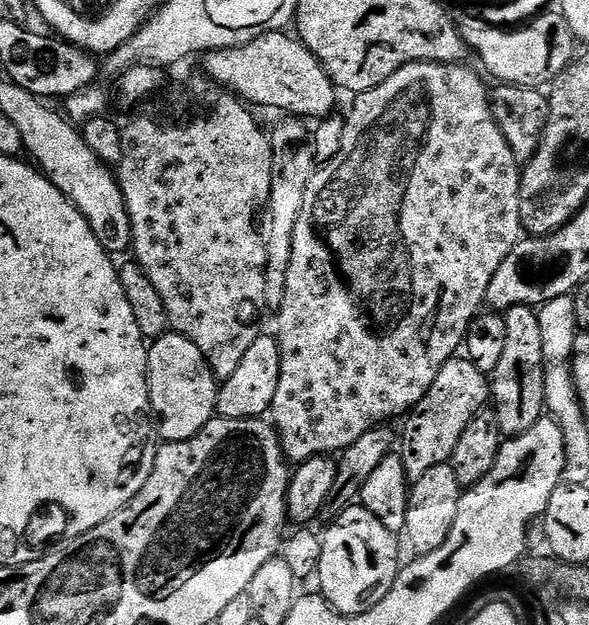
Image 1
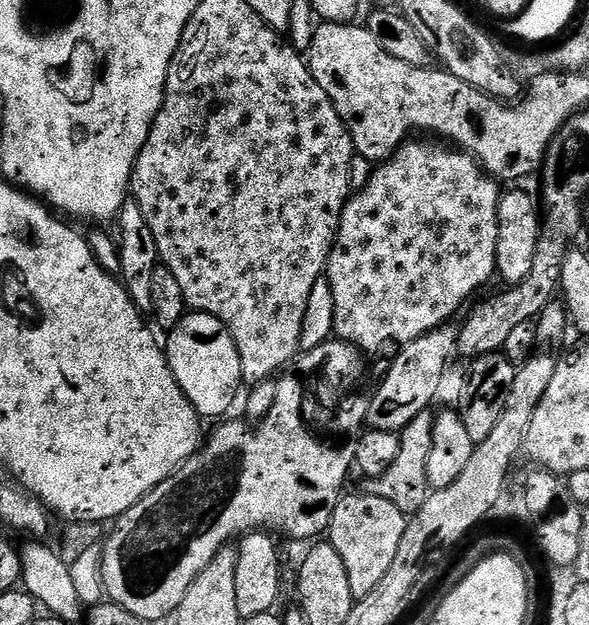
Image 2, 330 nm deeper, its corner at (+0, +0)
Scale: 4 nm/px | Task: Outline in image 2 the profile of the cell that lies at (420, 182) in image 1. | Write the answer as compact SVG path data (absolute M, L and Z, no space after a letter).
M412 138L400 145L393 156L388 157L371 173L364 188L357 191L345 203L340 215L340 225L336 227L336 239L331 252L328 253L326 279L334 296L335 335L339 339L355 344L361 352L369 357L379 352L391 353L397 346L408 344L414 338L425 336L438 327L447 325L448 319L487 282L496 276L495 242L498 240L498 208L502 188L493 177L489 176L471 156L452 146L427 144L427 139Z

